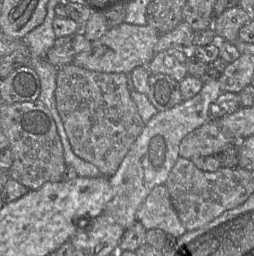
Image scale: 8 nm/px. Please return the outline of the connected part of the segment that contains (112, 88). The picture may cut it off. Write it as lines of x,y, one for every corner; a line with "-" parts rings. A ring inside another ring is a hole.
73,63
58,68
55,98
70,145
78,157
95,165
99,169
100,175
107,178
117,172
124,157
145,126
130,94
125,73
91,71

